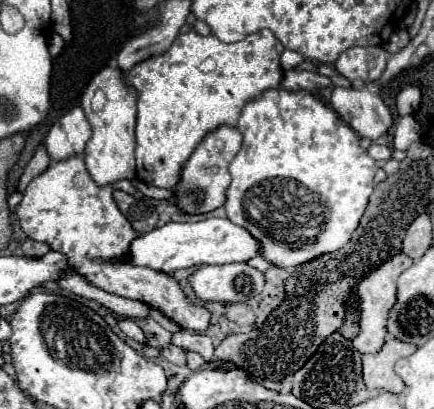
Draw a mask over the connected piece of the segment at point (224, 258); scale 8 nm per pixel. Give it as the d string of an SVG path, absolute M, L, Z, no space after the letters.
M209 217L199 223L167 223L151 233L141 235L129 247L129 261L135 265L145 265L165 273L173 273L183 267L195 265L225 265L237 261L249 261L261 255L259 241L245 229L229 219Z

